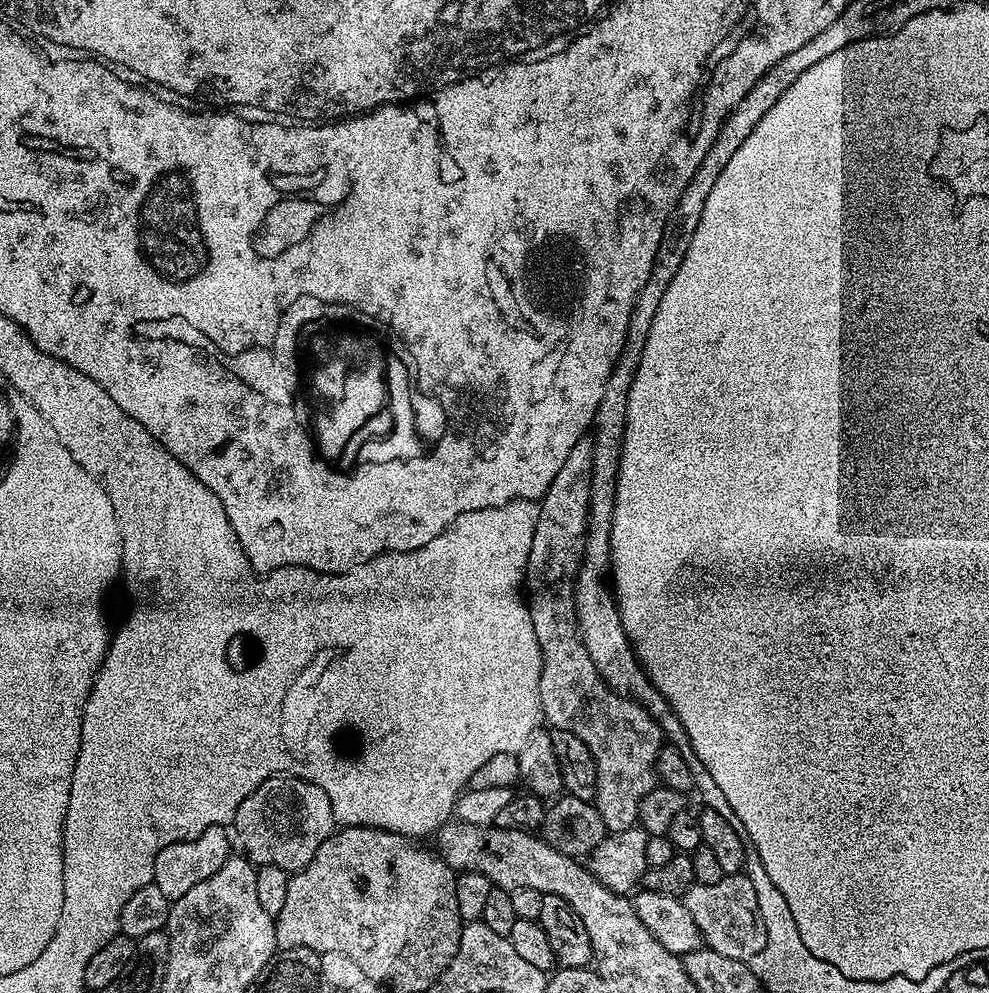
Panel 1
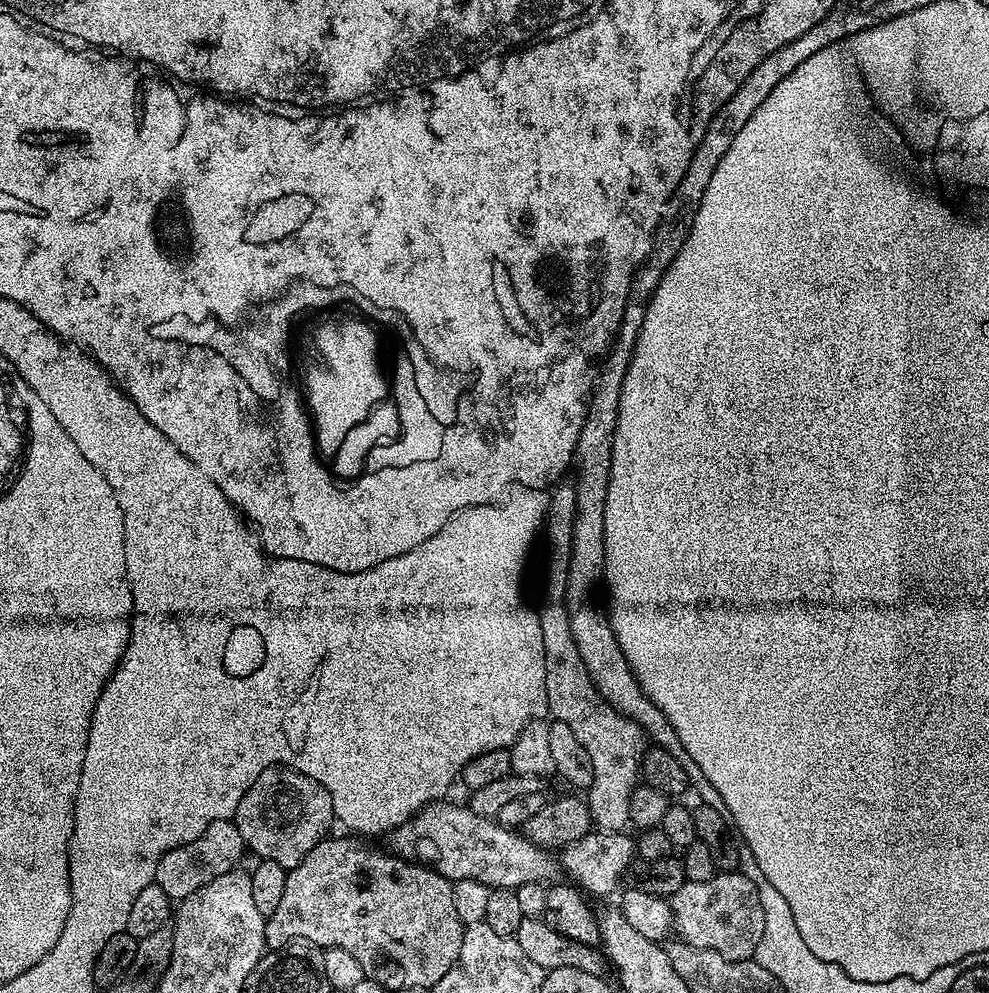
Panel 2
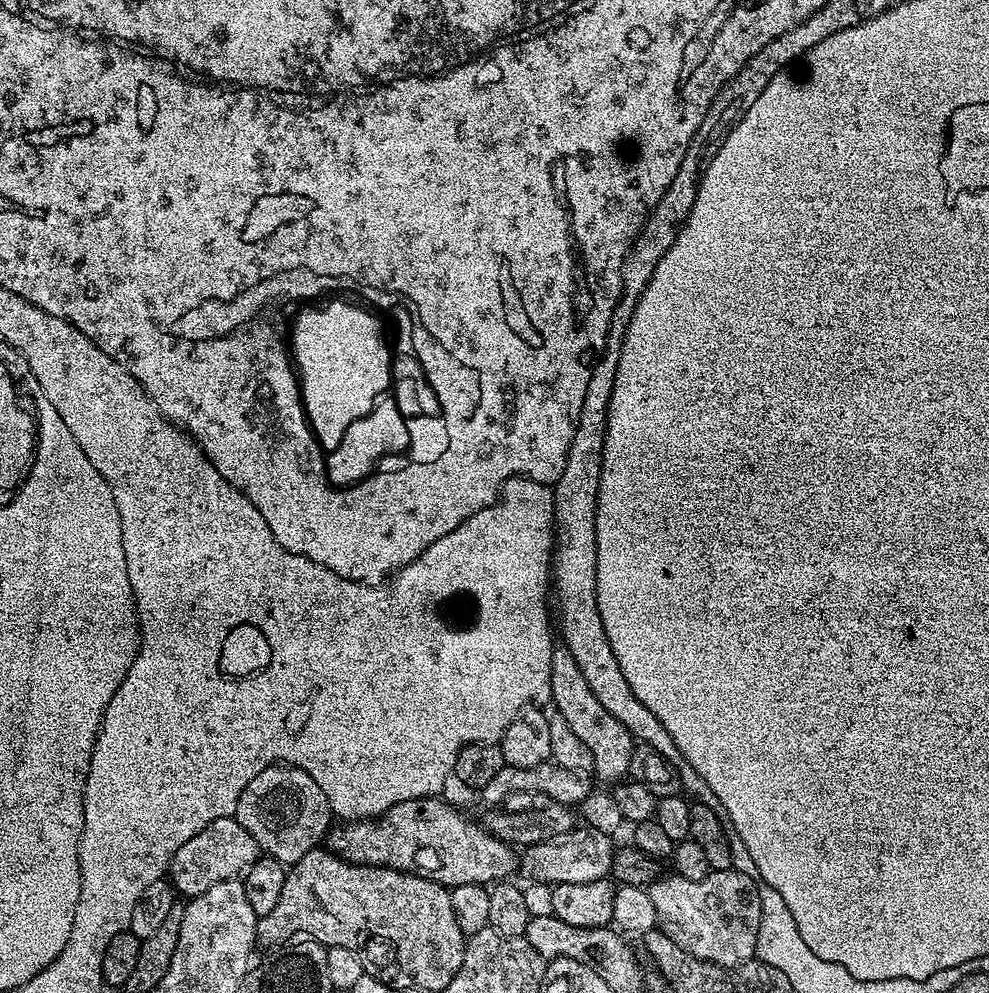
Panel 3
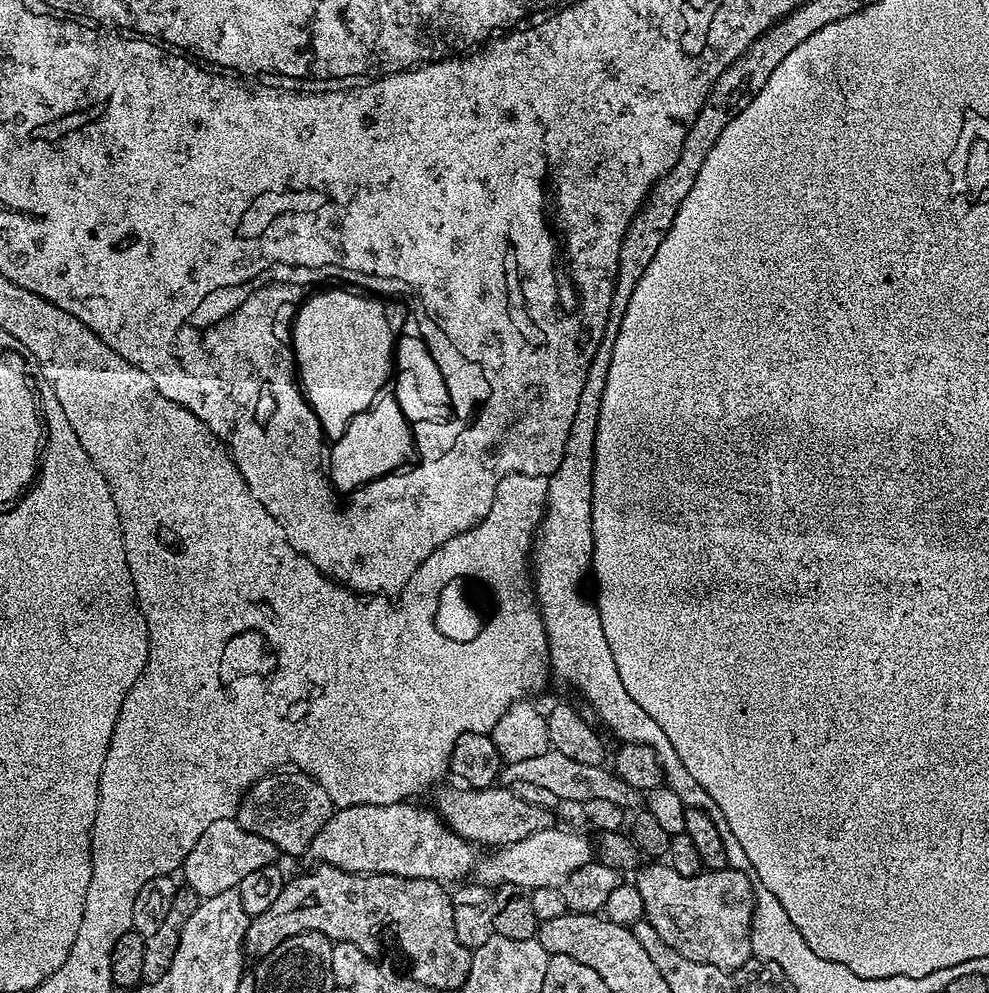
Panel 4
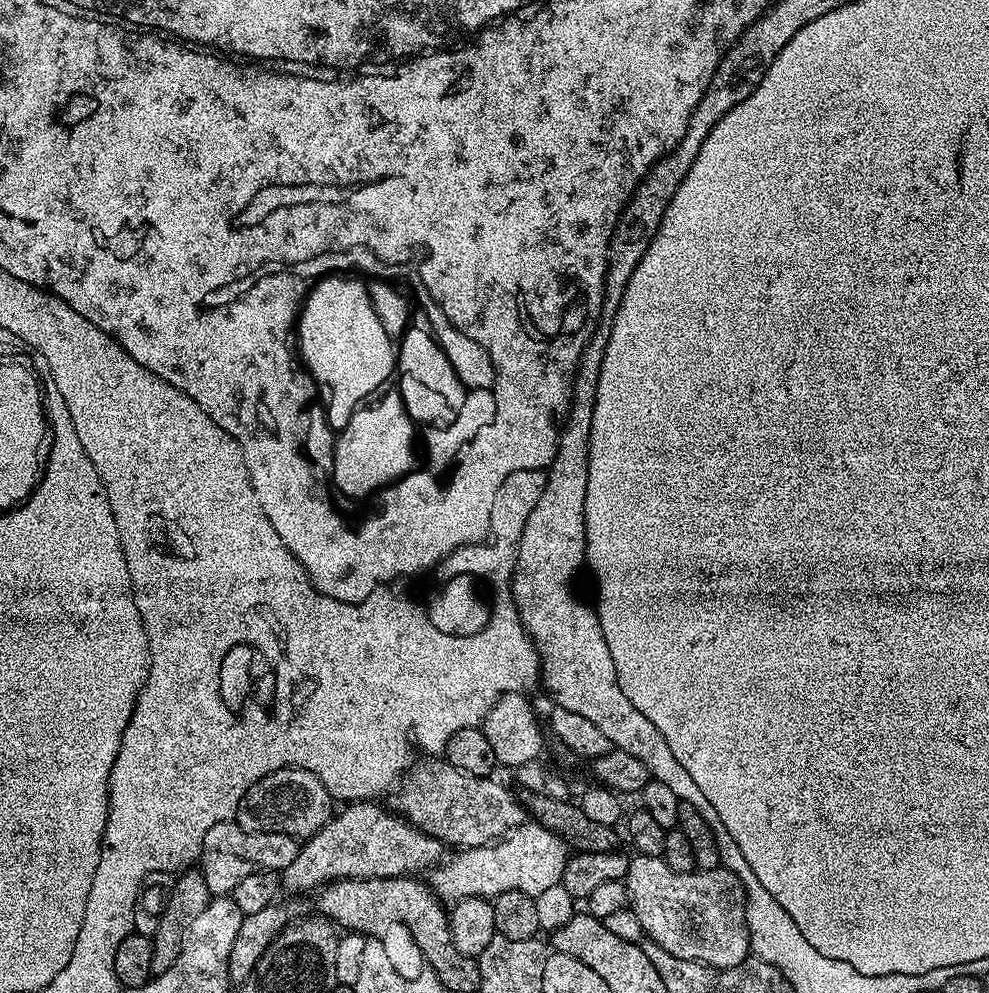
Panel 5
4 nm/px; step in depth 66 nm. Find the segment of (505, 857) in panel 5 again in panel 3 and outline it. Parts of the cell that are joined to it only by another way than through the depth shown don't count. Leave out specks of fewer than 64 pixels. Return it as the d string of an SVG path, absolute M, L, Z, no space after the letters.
M577 826L561 840L547 840L525 847L522 852L522 868L529 872L533 881L553 886L589 884L603 880L611 873L613 837L602 830Z

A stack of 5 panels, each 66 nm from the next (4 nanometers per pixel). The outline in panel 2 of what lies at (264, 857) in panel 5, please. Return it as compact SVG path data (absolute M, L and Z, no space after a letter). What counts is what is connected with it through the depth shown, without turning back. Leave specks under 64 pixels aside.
M215 820L210 822L210 826L206 826L206 830L197 832L190 842L160 857L154 882L160 887L162 894L168 896L169 901L179 902L194 894L194 890L202 890L206 882L214 882L214 878L233 871L243 856L246 856L244 839L235 823L232 820Z

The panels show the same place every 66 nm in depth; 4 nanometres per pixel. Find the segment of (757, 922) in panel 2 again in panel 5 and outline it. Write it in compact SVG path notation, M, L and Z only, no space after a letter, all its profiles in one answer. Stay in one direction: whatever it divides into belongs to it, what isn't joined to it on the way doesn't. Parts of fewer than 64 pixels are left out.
M636 854L628 861L626 883L632 913L666 954L718 969L749 959L746 884L727 866L678 874L659 856Z

